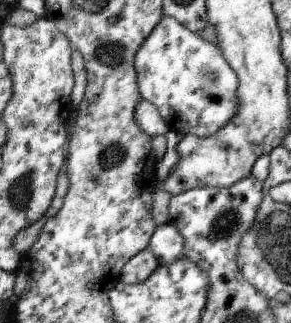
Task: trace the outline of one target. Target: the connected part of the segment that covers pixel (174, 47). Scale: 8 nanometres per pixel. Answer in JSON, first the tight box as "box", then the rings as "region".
{"box":[137,16,238,136],"region":[[[163,16],[138,49],[137,70],[141,98],[152,102],[169,130],[178,134],[210,136],[224,128],[238,112],[236,71],[222,56],[216,43],[200,37],[172,16]]]}

